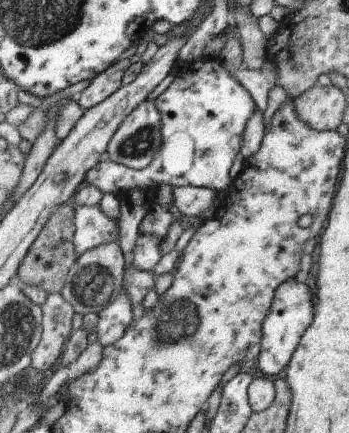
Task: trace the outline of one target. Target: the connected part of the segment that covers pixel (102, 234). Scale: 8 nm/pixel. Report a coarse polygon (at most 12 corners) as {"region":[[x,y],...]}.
{"region":[[100,203],[76,210],[77,257],[119,241],[119,223]]}

